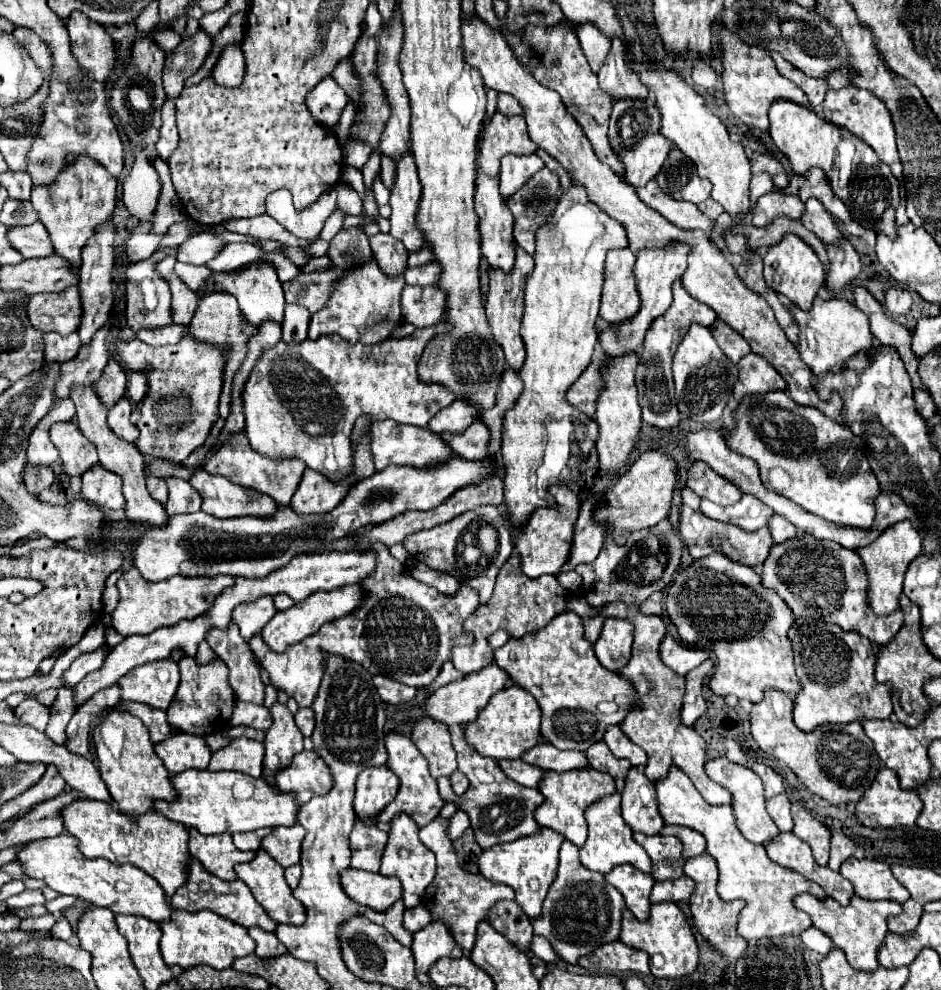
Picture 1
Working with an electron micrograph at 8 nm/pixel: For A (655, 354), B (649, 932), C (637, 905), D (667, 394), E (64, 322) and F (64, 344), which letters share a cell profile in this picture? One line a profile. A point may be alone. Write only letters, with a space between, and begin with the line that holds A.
A D
B
C
E
F

